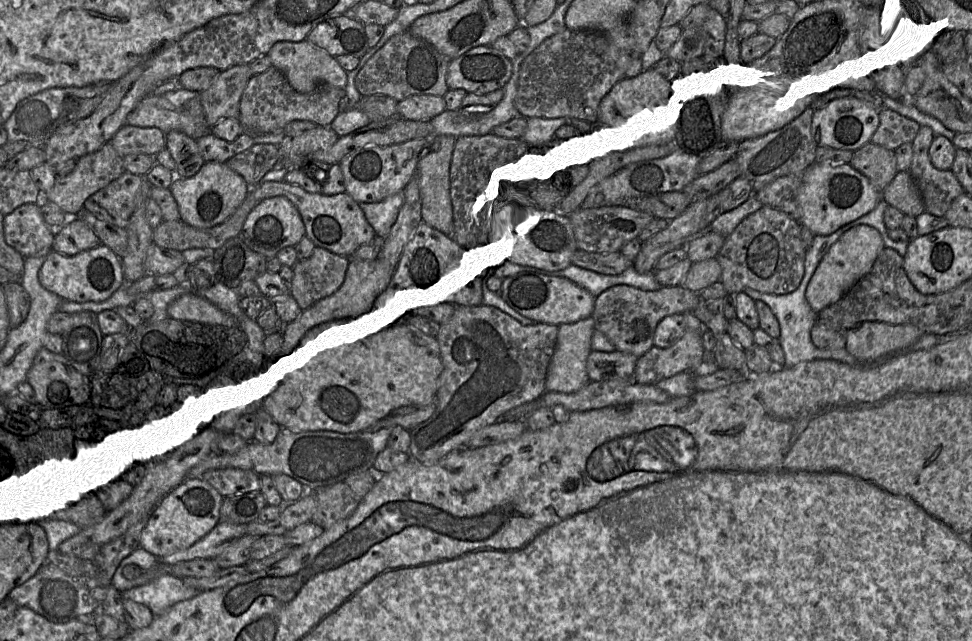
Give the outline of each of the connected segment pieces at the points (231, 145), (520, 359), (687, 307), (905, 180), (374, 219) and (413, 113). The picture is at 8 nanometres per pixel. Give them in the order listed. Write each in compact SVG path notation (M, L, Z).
M245 131L233 141L227 141L208 133L197 139L196 142L205 162L226 162L255 145L254 138Z
M450 304L435 336L443 364L436 391L437 408L429 419L410 430L410 458L432 465L450 452L464 447L477 431L496 423L511 409L543 395L548 367L557 343L558 327L554 324L522 325L493 306Z
M627 285L608 288L595 297L591 315L597 331L603 333L616 347L616 350L636 357L645 354L654 346L654 335L658 323L666 316L693 311L701 297L684 286L662 286L655 291L644 291Z
M897 171L893 180L882 190L881 198L904 215L916 217L925 211L922 197L909 171Z
M402 192L378 203L359 204L382 247L387 238L390 237L404 202L405 196Z
M412 96L398 102L397 111L400 118L429 122L446 111L446 104L438 96Z

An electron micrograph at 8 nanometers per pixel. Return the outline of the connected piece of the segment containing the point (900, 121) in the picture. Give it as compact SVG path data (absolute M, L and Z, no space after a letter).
M882 106L878 109L879 125L871 141L894 151L904 143L912 143L920 125L898 112Z

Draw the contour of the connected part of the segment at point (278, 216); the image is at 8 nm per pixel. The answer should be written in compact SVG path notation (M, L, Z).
M277 196L260 201L249 213L241 232L245 243L268 259L277 257L280 250L295 247L306 236L306 229L297 207L286 197Z

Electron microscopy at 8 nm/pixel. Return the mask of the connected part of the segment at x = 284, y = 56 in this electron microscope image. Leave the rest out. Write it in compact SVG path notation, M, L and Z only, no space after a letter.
M307 39L299 42L281 41L275 43L267 55L272 66L280 70L289 84L299 93L309 94L320 85L327 85L344 90L347 84L347 72L336 58L326 50L310 43Z

